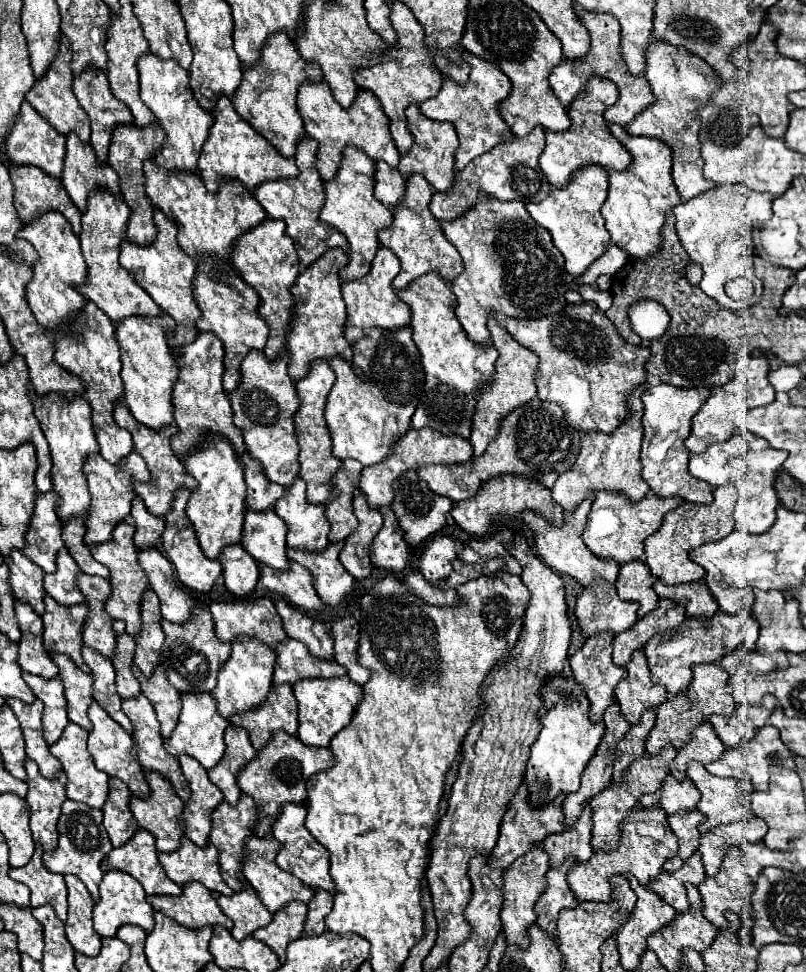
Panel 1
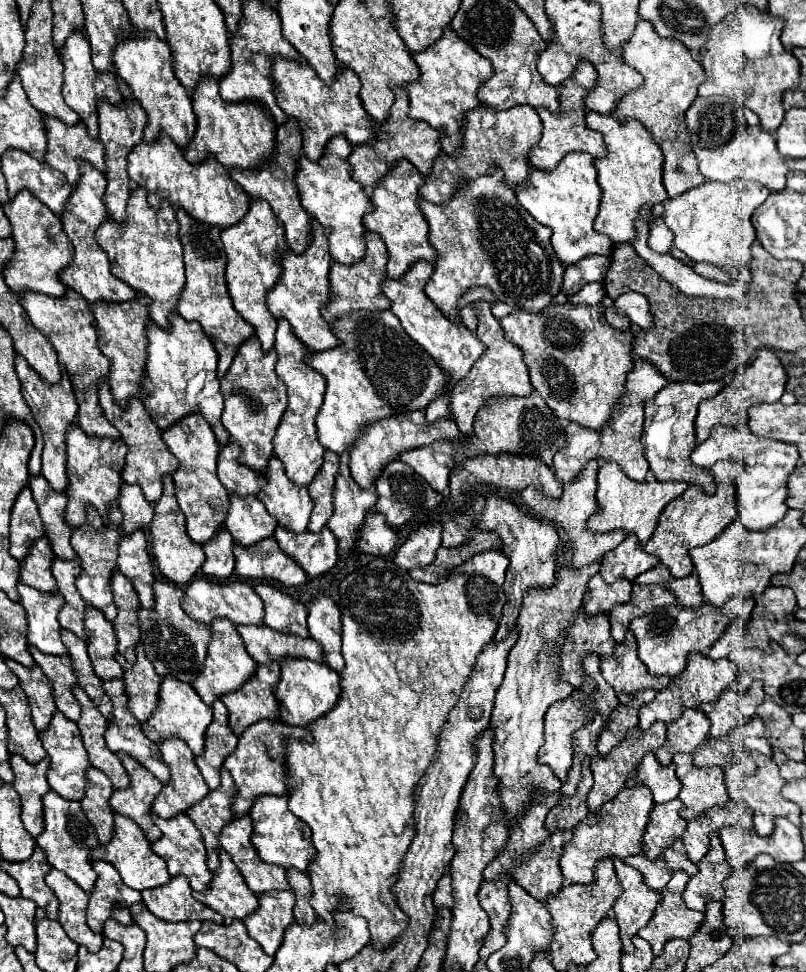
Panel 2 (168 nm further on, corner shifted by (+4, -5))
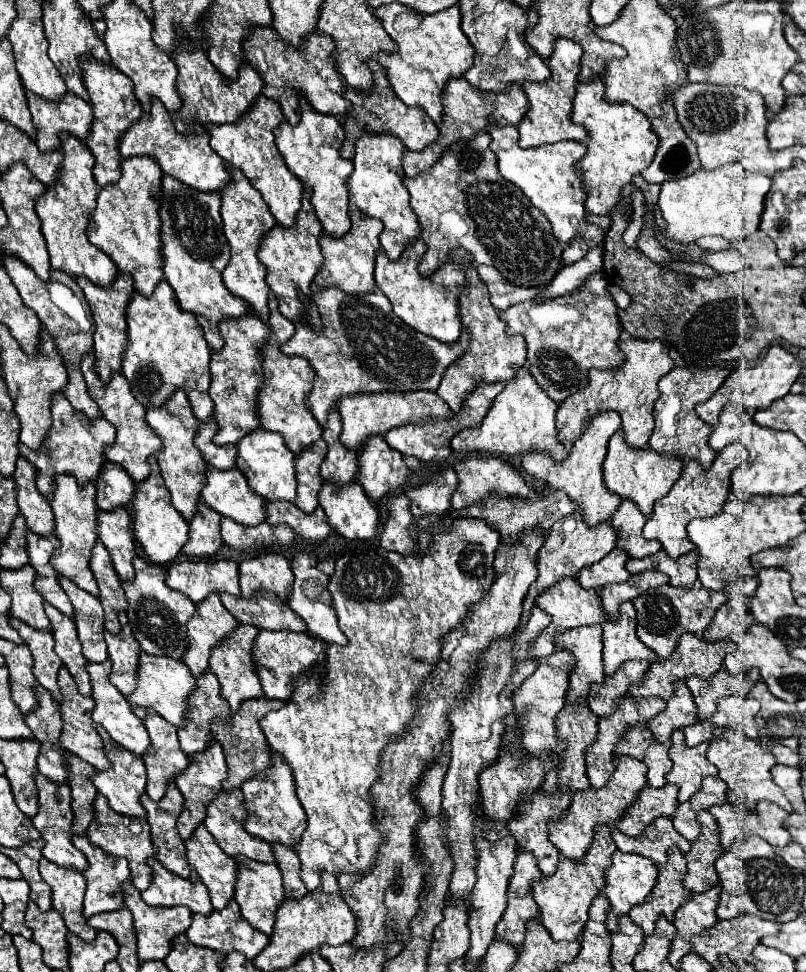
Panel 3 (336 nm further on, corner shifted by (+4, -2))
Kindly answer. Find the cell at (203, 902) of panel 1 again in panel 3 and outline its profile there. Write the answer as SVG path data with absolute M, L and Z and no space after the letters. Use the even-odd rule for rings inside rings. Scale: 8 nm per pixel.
M156 858L150 860L154 878L148 890L142 892L142 900L148 906L186 906L194 914L208 916L214 908L208 898L208 890L202 884L192 884L190 880L180 878L178 874L166 870Z

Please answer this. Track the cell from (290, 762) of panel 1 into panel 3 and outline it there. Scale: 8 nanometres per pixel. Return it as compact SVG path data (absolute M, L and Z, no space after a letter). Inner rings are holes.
M258 698L258 700L242 704L242 714L234 714L230 724L222 724L220 720L212 722L214 740L222 744L226 764L228 764L228 778L222 784L224 792L232 792L232 790L240 788L246 780L252 780L256 774L270 768L272 754L270 754L268 742L266 742L266 738L260 730L260 720L264 718L264 714L268 714L268 710L276 710L276 708L282 708L282 706L284 706L284 702L270 700L270 698Z

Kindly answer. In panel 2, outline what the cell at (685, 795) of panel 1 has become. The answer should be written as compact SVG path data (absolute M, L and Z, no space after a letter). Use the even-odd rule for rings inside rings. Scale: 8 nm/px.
M646 753L642 757L642 761L636 767L634 779L638 779L640 783L648 785L652 795L654 795L654 803L668 803L672 799L678 797L682 785L674 773L674 765L660 765L654 757L654 753Z

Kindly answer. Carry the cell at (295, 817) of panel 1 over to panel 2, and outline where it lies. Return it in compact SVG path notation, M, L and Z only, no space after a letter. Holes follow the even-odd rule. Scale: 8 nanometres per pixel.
M260 795L254 799L254 805L250 809L250 817L254 821L254 833L250 837L254 849L258 851L258 855L262 857L262 861L266 863L274 863L280 865L284 869L288 867L296 867L302 873L308 873L308 863L314 857L314 849L310 843L312 831L310 827L294 817L294 813L290 813L288 809L288 797L286 795Z

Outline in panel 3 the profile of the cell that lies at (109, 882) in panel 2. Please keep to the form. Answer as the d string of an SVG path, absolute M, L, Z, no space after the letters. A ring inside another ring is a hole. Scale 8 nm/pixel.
M74 836L74 846L88 858L84 918L88 920L100 912L114 912L124 908L122 884L130 880L130 868L124 858L114 858L86 842L86 836Z

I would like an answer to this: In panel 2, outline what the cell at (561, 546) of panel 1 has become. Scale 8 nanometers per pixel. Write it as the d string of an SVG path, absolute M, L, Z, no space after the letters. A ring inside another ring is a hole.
M588 461L584 471L580 473L580 477L578 479L574 477L574 481L570 481L570 485L564 487L564 493L562 493L562 497L558 497L558 501L550 501L550 497L542 497L542 493L538 493L538 489L534 489L532 485L530 485L530 489L522 491L522 503L530 509L530 513L534 513L536 517L540 517L544 521L558 525L558 529L562 529L566 533L566 539L574 547L574 555L572 555L574 567L576 565L584 567L584 565L590 565L592 561L600 561L606 551L612 551L614 547L618 547L626 537L624 533L590 533L586 529L588 517L598 513L596 473L598 473L598 461Z

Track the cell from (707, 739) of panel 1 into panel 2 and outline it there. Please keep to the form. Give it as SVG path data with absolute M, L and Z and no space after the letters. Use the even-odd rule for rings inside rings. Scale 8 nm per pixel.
M684 709L680 721L672 721L666 731L666 743L654 749L656 759L668 765L674 753L694 753L700 743L706 741L710 721L700 709Z

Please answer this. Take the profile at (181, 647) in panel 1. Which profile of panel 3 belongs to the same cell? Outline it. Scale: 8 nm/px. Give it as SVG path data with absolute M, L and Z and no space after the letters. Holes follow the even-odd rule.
M142 558L134 560L136 578L134 582L122 582L128 600L128 622L132 626L134 638L140 642L142 650L150 656L168 656L178 662L184 660L188 648L188 634L186 624L194 616L196 604L190 602L184 594L170 590L166 586L166 568L148 564Z

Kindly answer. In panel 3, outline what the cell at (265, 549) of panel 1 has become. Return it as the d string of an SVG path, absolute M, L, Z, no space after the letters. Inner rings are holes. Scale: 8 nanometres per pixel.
M208 466L206 476L208 484L202 492L202 500L212 510L242 526L258 526L266 520L266 502L246 486L246 478L242 478L238 470L222 472Z

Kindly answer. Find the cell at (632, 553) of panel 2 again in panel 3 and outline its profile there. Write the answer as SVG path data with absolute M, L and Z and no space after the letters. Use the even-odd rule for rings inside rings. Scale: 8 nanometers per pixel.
M622 500L618 514L610 520L610 526L616 530L616 548L628 552L630 558L648 558L656 554L662 546L654 540L646 540L642 536L642 528L646 524L646 516L632 504Z

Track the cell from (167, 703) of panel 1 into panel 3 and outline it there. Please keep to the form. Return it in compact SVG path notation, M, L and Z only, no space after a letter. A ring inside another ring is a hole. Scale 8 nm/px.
M120 614L120 624L122 624L122 634L118 634L118 638L114 638L112 634L106 632L104 640L108 644L108 654L112 660L110 682L128 698L138 686L140 644L132 636L126 614Z

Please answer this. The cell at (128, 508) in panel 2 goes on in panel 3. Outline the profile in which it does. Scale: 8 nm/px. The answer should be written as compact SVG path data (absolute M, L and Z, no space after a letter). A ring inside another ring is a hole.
M106 462L106 470L102 470L102 478L96 482L98 488L98 508L100 510L116 510L122 506L130 506L136 494L136 482L122 470L122 466L114 466Z

